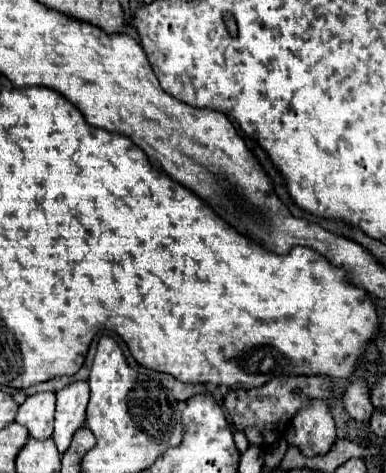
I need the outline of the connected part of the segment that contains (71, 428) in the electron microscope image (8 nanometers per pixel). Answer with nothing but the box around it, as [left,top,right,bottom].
[54,382,90,454]

